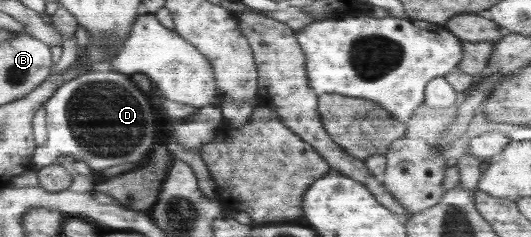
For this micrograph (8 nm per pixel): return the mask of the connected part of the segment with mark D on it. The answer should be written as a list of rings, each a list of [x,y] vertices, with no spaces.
[[[89,72],[70,79],[56,89],[44,108],[47,140],[34,151],[37,171],[55,164],[59,155],[72,155],[100,173],[113,165],[137,163],[155,146],[158,113],[133,78],[121,72]]]

